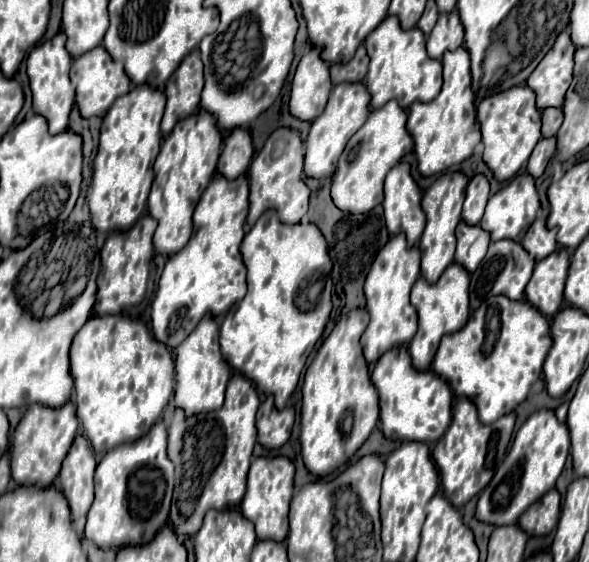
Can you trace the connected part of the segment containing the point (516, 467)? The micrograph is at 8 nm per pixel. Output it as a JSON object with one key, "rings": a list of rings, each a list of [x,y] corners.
{"rings":[[[541,409],[533,413],[523,427],[517,431],[513,445],[503,459],[501,467],[495,471],[495,477],[489,481],[489,487],[479,497],[477,517],[491,525],[517,523],[519,515],[543,493],[555,487],[555,481],[565,465],[569,453],[569,429],[565,423],[559,423],[555,413]]]}

